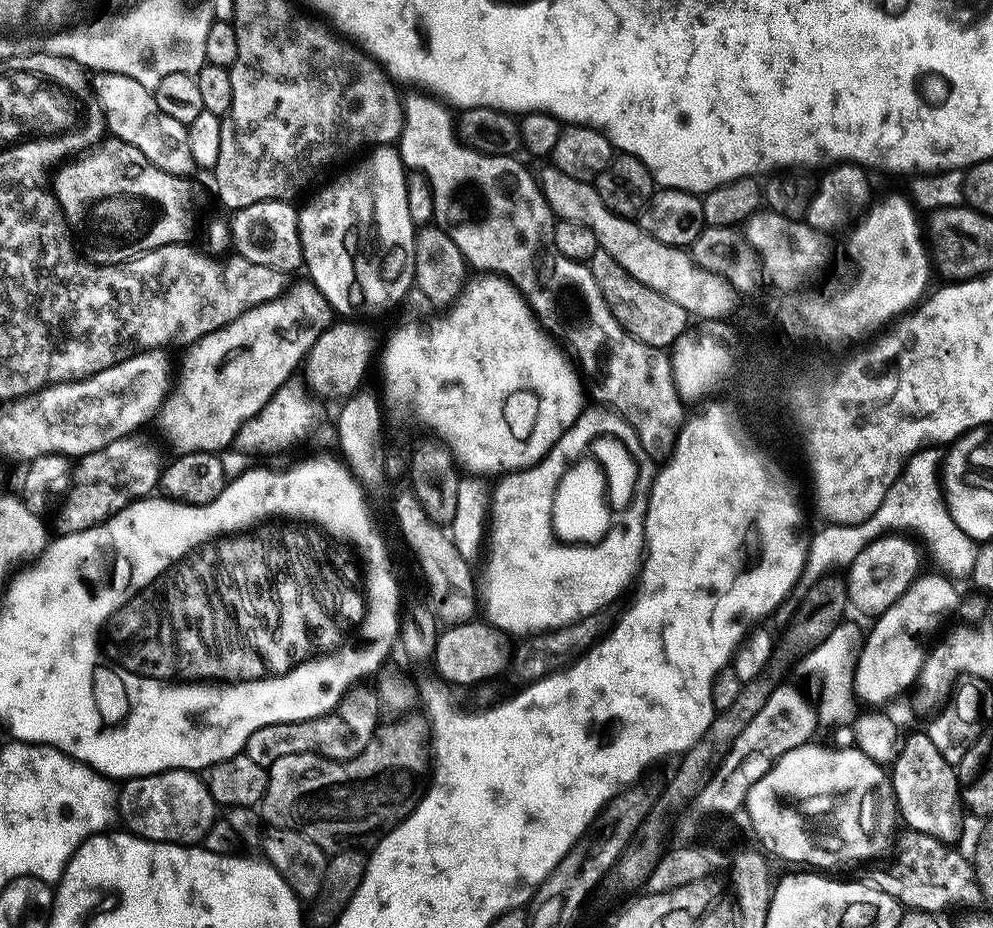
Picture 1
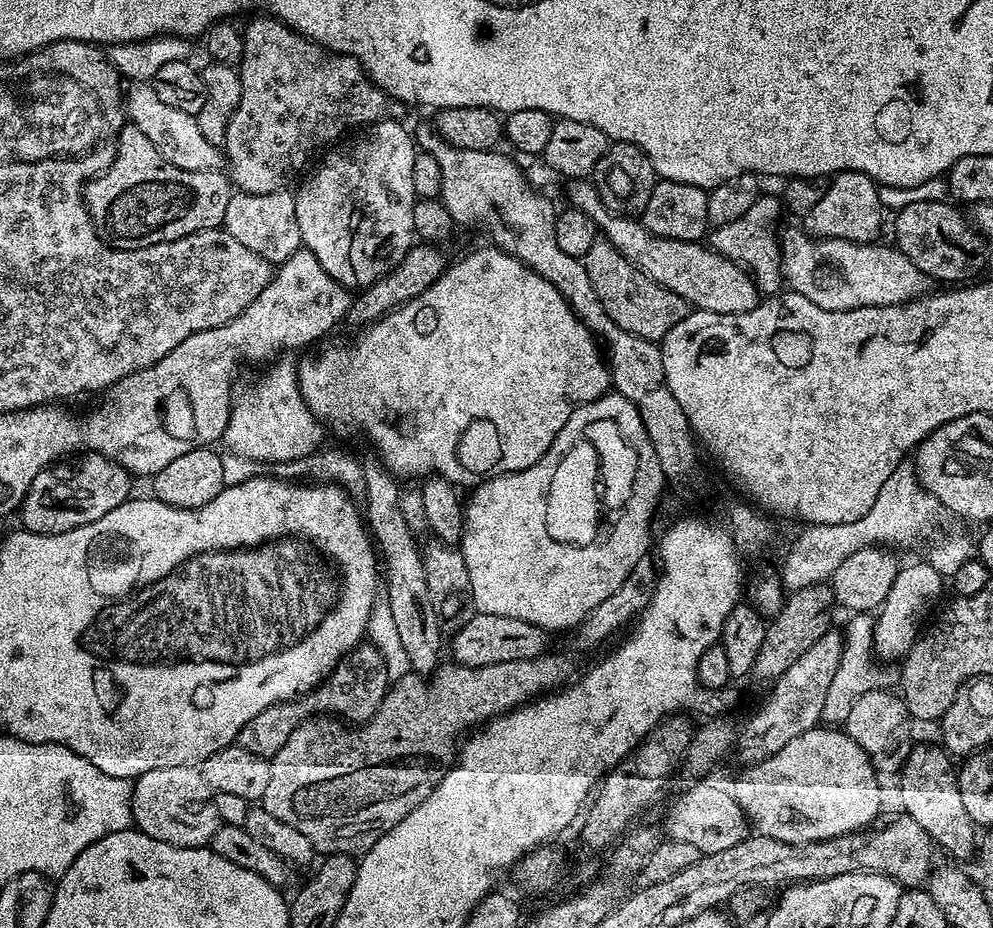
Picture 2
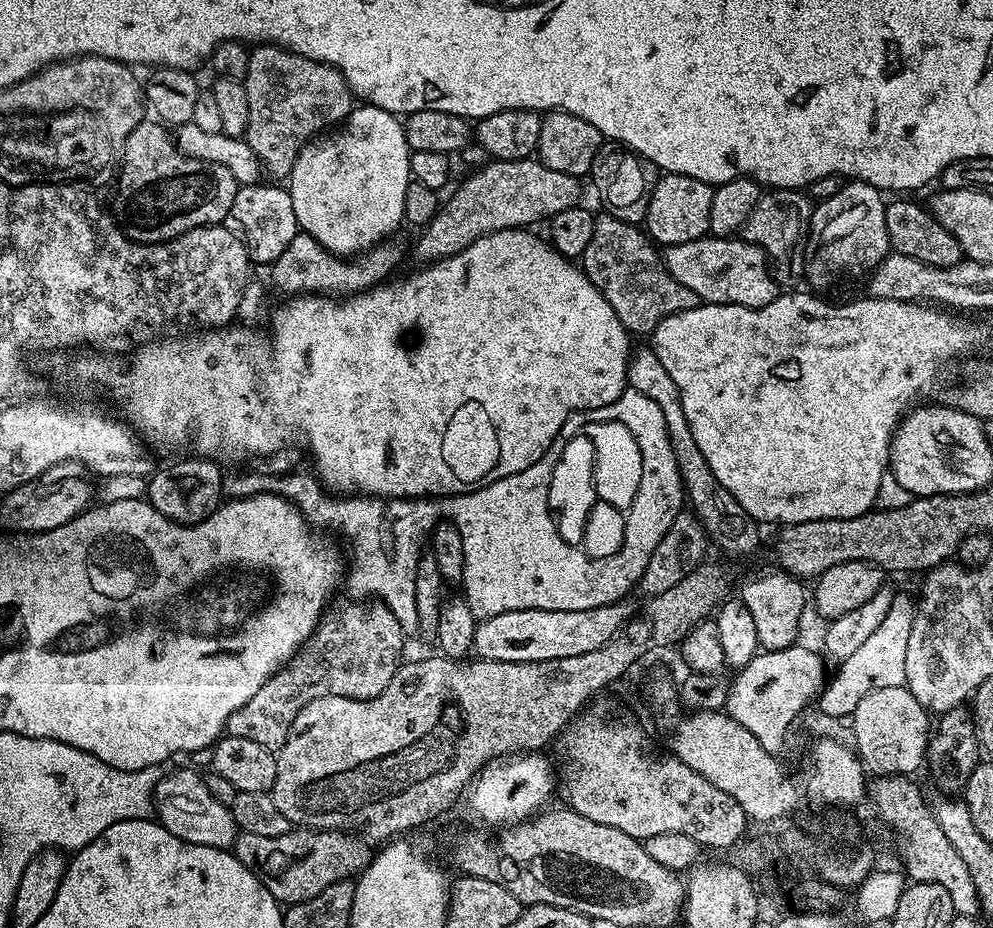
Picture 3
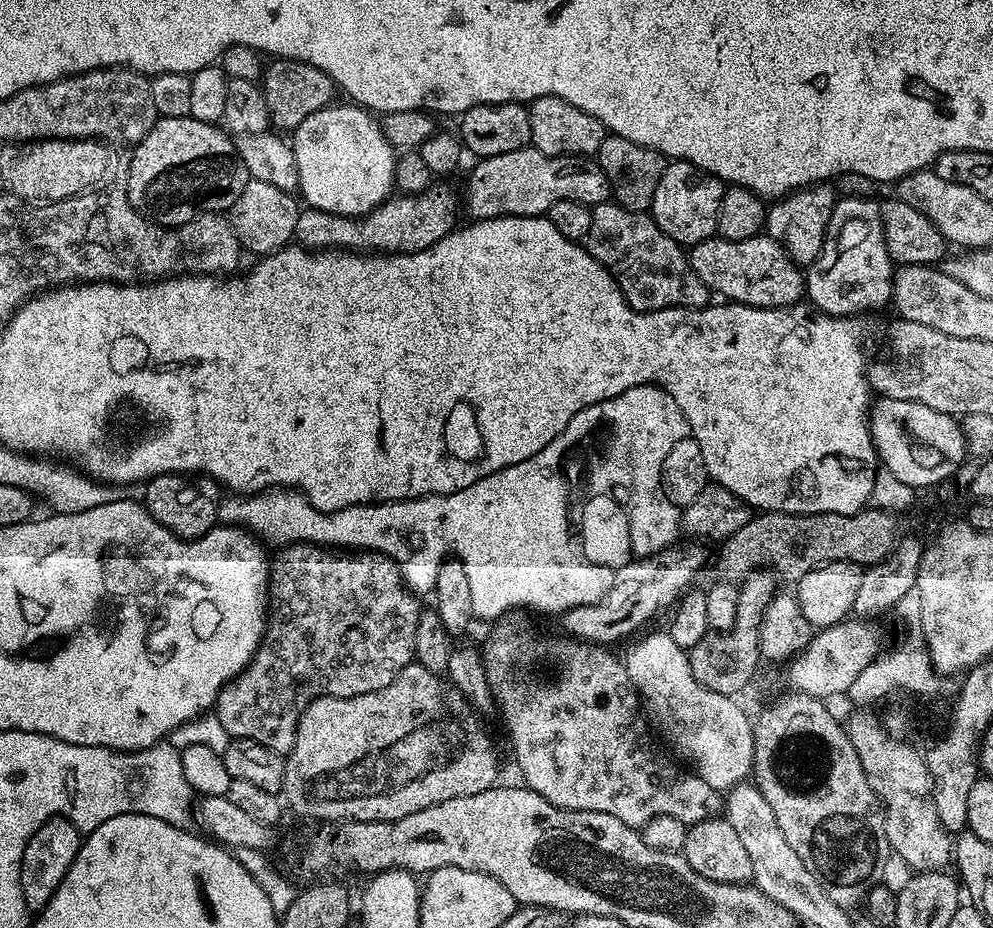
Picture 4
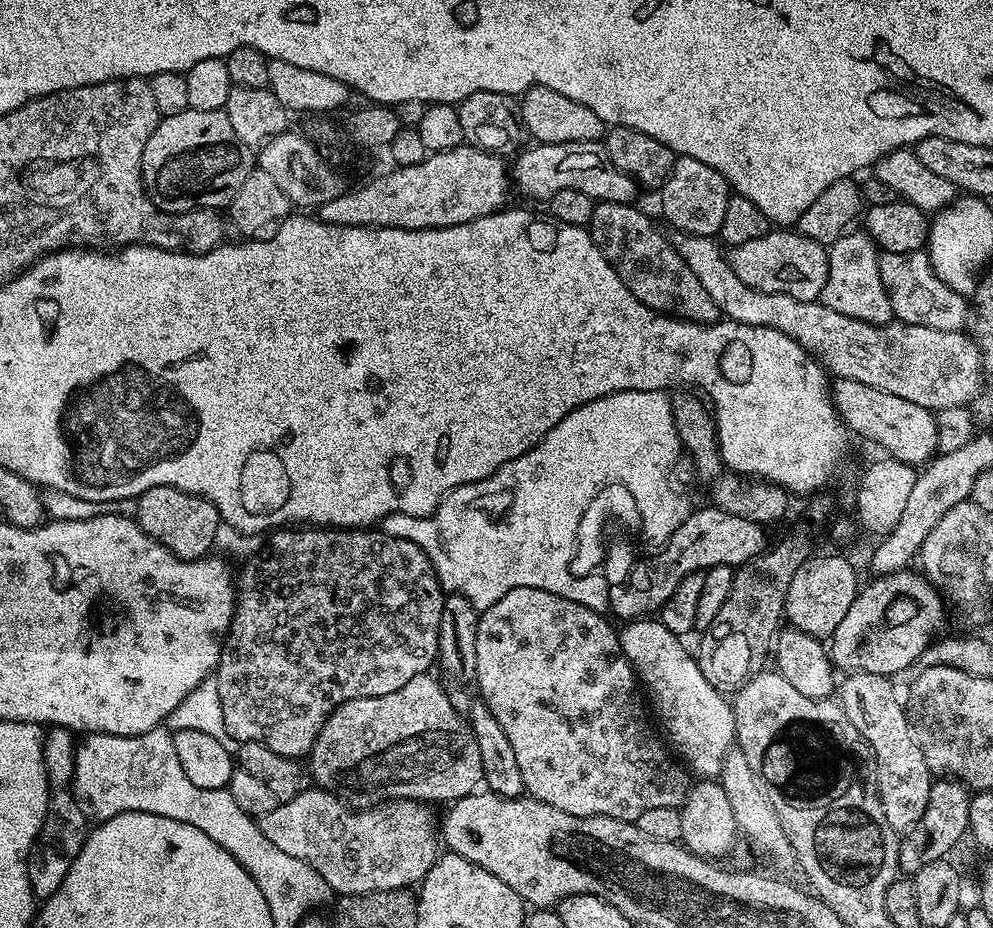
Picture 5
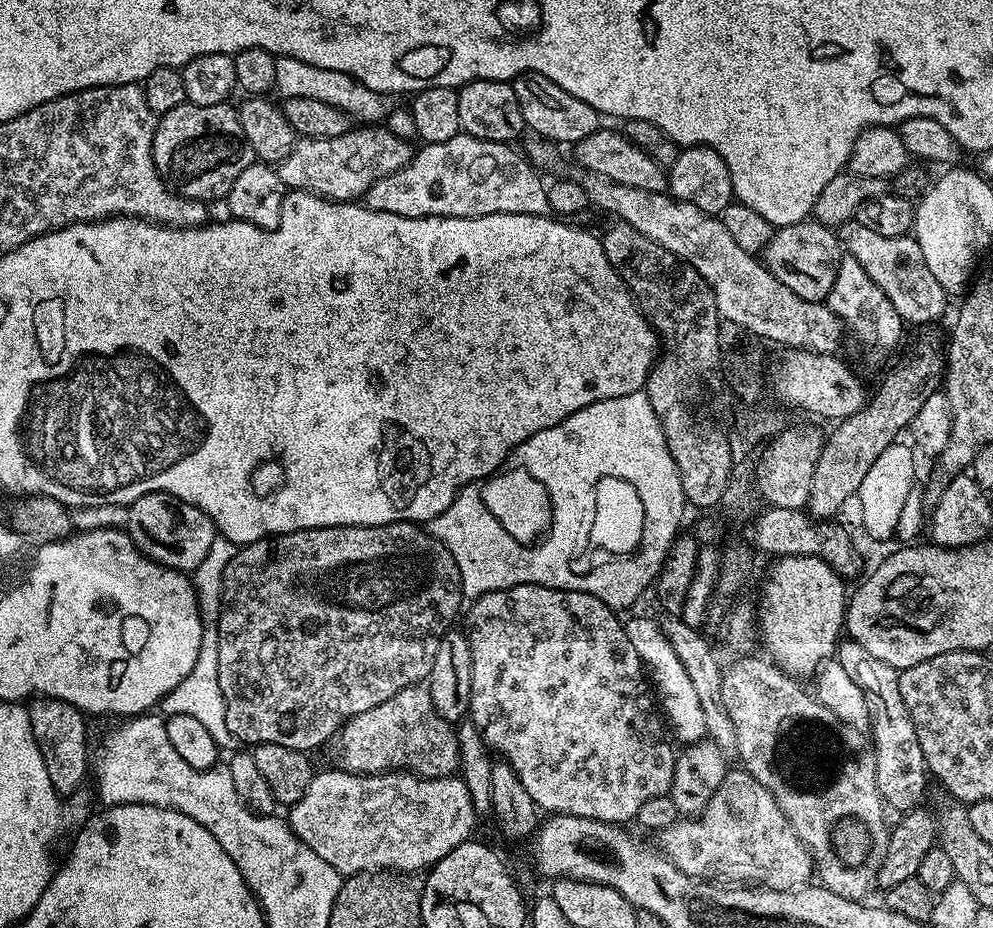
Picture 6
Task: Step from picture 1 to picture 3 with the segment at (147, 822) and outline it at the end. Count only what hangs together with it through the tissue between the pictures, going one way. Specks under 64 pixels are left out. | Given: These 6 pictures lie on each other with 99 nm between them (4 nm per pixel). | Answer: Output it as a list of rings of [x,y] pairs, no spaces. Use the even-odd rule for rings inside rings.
[[[180,768],[169,776],[168,773],[161,775],[154,801],[155,819],[166,830],[170,830],[170,834],[191,844],[231,849],[238,835],[231,807],[216,801],[208,789],[205,777],[203,775],[200,777],[199,771],[188,768]]]

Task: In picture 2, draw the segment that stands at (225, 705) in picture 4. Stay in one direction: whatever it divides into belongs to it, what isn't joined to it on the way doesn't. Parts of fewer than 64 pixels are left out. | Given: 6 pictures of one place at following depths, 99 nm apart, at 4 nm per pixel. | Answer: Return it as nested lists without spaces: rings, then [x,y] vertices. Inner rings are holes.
[[[361,643],[332,669],[331,676],[315,690],[301,695],[291,702],[270,706],[259,712],[254,718],[250,718],[250,722],[246,722],[246,726],[242,726],[242,730],[237,734],[236,744],[250,750],[250,754],[270,758],[274,754],[278,754],[278,750],[282,750],[282,746],[286,746],[290,734],[301,722],[315,717],[317,714],[335,714],[345,721],[363,722],[368,720],[384,701],[384,693],[390,687],[387,675],[381,674],[381,672],[380,652],[371,643]]]

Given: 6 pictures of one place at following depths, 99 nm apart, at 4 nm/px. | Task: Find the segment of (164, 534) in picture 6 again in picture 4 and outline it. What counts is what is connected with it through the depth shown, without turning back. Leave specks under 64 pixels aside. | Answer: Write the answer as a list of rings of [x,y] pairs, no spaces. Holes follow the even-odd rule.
[[[171,472],[152,477],[142,488],[142,503],[148,513],[182,540],[196,540],[214,527],[221,499],[221,485],[203,474]]]

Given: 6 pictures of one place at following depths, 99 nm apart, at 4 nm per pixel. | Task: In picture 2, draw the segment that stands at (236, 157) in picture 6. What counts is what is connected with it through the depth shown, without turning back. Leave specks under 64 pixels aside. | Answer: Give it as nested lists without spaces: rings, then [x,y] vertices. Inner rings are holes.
[[[128,122],[120,129],[120,137],[116,139],[116,157],[114,158],[114,162],[104,172],[100,173],[99,176],[92,177],[84,185],[82,203],[88,209],[88,213],[92,219],[92,225],[94,225],[97,232],[104,237],[107,243],[111,244],[115,249],[138,250],[139,248],[149,248],[151,244],[161,244],[162,242],[170,242],[183,236],[189,236],[195,232],[200,232],[203,228],[221,227],[224,222],[224,215],[226,214],[226,206],[230,202],[232,195],[234,195],[233,185],[223,171],[191,172],[190,170],[182,170],[178,166],[166,162],[162,158],[160,151],[154,146],[154,142],[150,142],[150,138],[146,138],[146,134],[142,134],[142,130],[138,130],[131,122]]]

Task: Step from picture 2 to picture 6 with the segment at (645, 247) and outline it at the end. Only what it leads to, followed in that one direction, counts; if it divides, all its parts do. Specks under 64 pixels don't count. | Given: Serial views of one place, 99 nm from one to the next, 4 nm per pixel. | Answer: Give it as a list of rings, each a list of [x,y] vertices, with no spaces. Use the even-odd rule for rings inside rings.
[[[815,218],[775,229],[762,253],[762,263],[770,274],[778,278],[782,286],[790,286],[790,290],[794,290],[798,298],[806,298],[806,302],[827,301],[834,286],[834,278],[838,278],[841,259],[842,245],[839,235],[833,229],[818,223]]]

